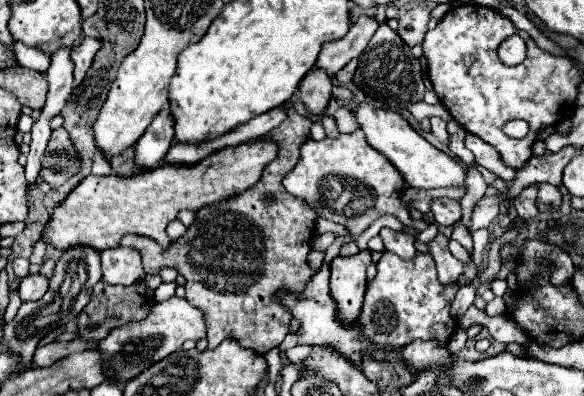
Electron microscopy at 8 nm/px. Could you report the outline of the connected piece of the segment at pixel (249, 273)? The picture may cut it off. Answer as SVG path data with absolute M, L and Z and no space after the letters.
M289 104L285 108L289 108L289 116L267 134L269 140L277 140L279 144L277 160L265 166L261 180L253 188L201 208L195 214L195 222L169 248L161 248L155 240L135 234L123 236L119 244L133 246L141 252L147 274L169 266L185 276L187 302L205 312L209 350L217 348L225 338L237 340L257 354L267 354L279 346L289 332L291 316L277 304L277 292L285 288L293 296L299 296L315 272L307 264L307 254L311 250L317 212L305 200L291 196L281 184L283 176L297 164L299 148L313 122Z

